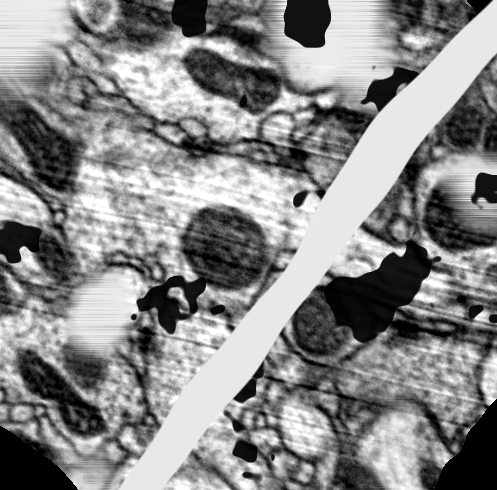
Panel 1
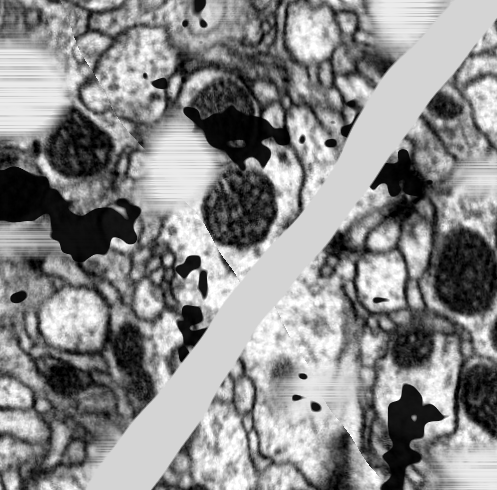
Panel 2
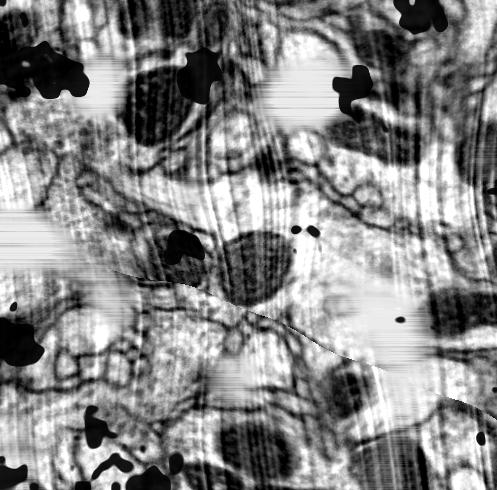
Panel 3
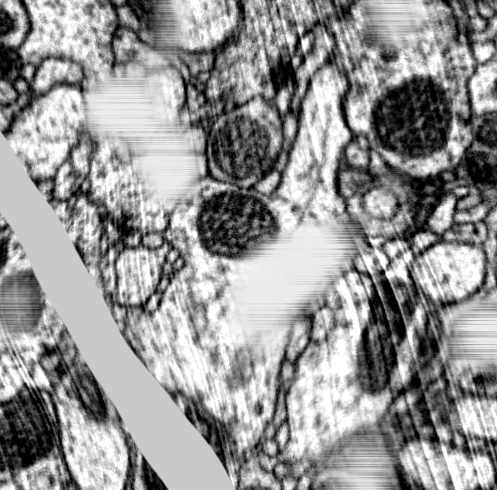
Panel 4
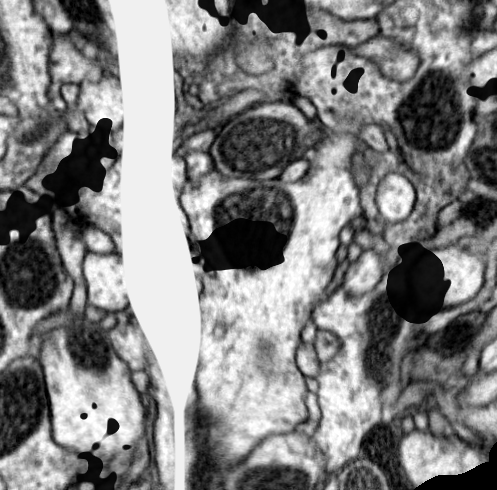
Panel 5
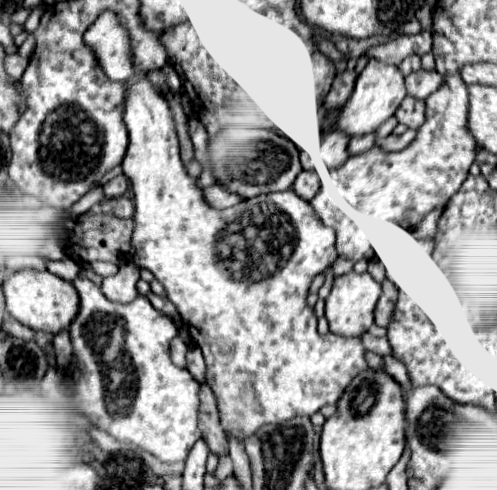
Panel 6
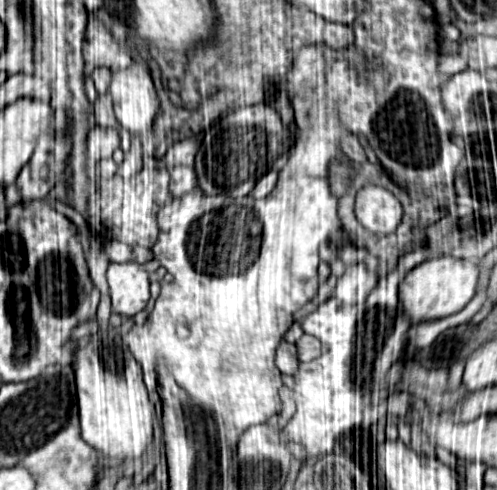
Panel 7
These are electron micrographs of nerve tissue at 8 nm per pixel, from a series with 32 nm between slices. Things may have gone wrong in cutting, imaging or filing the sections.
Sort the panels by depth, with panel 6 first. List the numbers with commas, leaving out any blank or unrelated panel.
6, 1, 4, 3, 7, 5, 2

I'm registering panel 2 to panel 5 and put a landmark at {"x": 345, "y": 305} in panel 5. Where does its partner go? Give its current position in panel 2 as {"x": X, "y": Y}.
{"x": 161, "y": 324}

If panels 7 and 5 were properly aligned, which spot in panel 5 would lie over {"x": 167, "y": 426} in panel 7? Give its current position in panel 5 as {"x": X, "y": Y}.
{"x": 159, "y": 429}

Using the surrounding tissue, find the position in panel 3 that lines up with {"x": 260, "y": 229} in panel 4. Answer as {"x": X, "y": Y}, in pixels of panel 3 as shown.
{"x": 256, "y": 246}

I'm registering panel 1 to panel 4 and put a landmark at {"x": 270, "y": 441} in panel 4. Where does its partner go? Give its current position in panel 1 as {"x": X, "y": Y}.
{"x": 98, "y": 96}

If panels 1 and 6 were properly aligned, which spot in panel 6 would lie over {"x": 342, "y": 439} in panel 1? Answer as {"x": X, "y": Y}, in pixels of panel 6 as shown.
{"x": 370, "y": 50}

